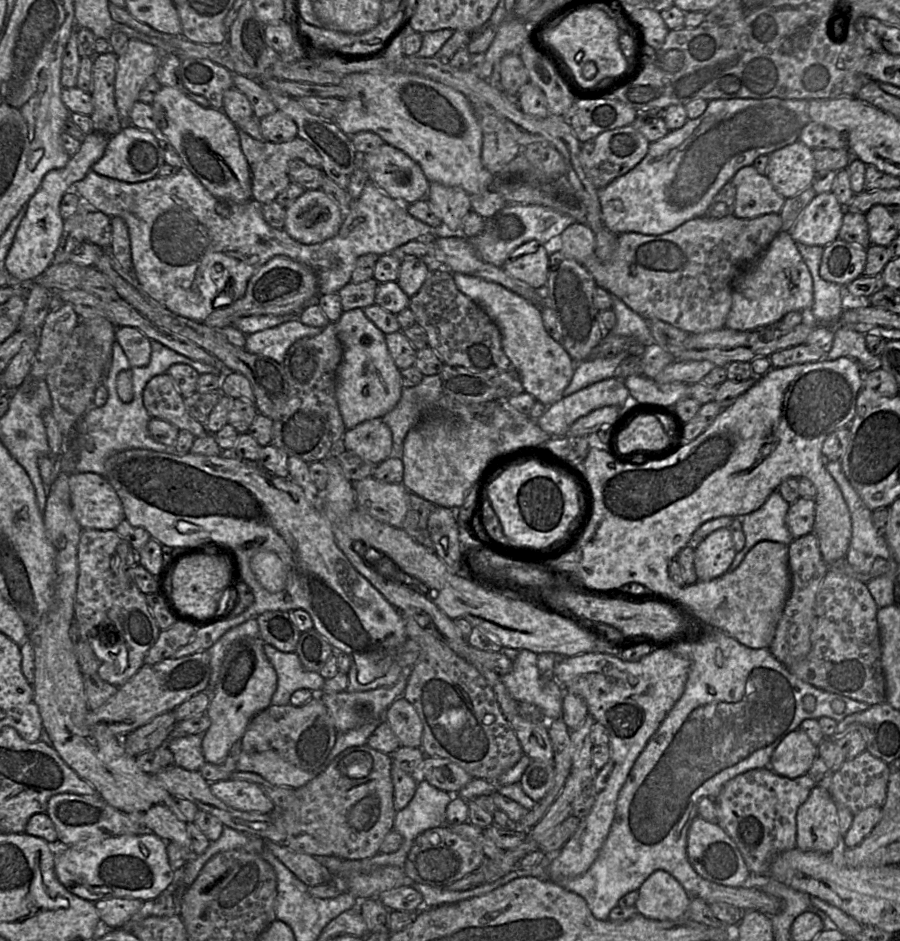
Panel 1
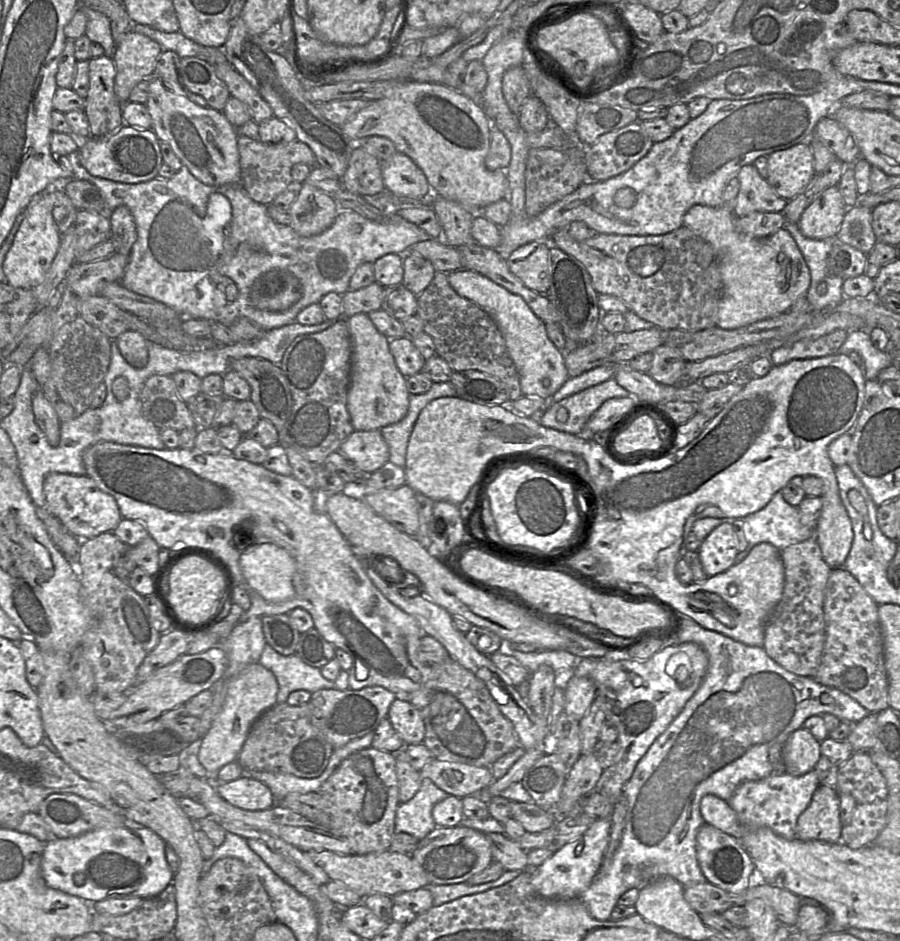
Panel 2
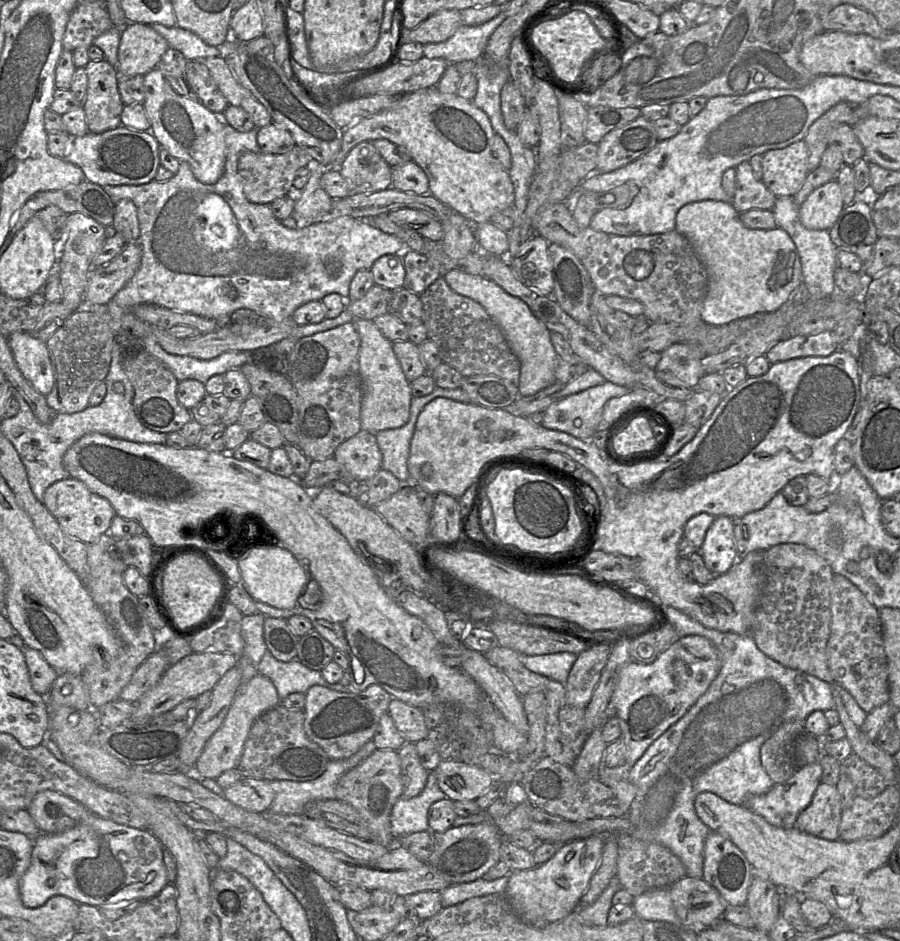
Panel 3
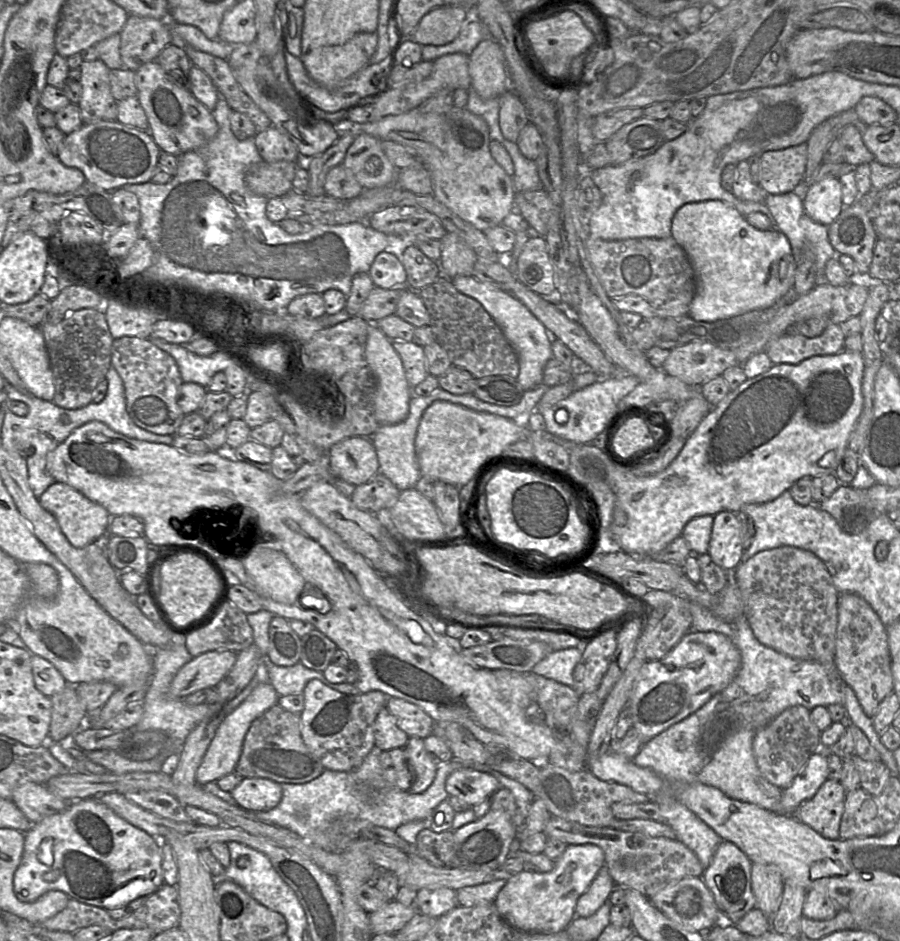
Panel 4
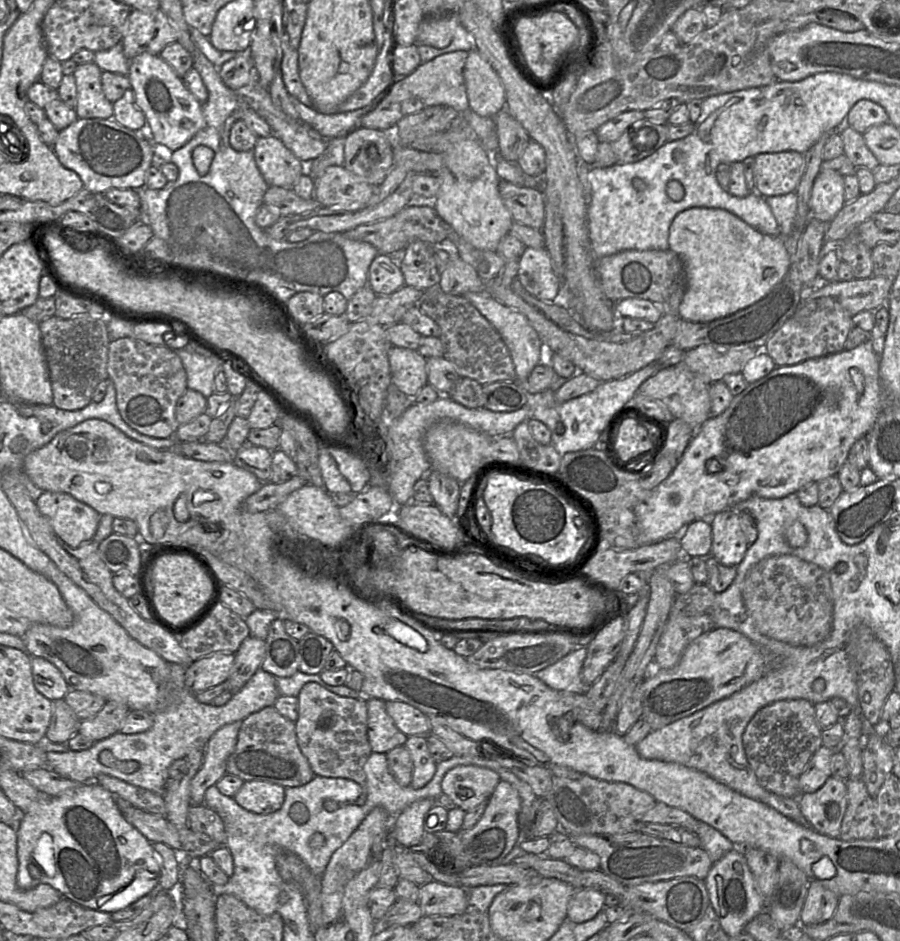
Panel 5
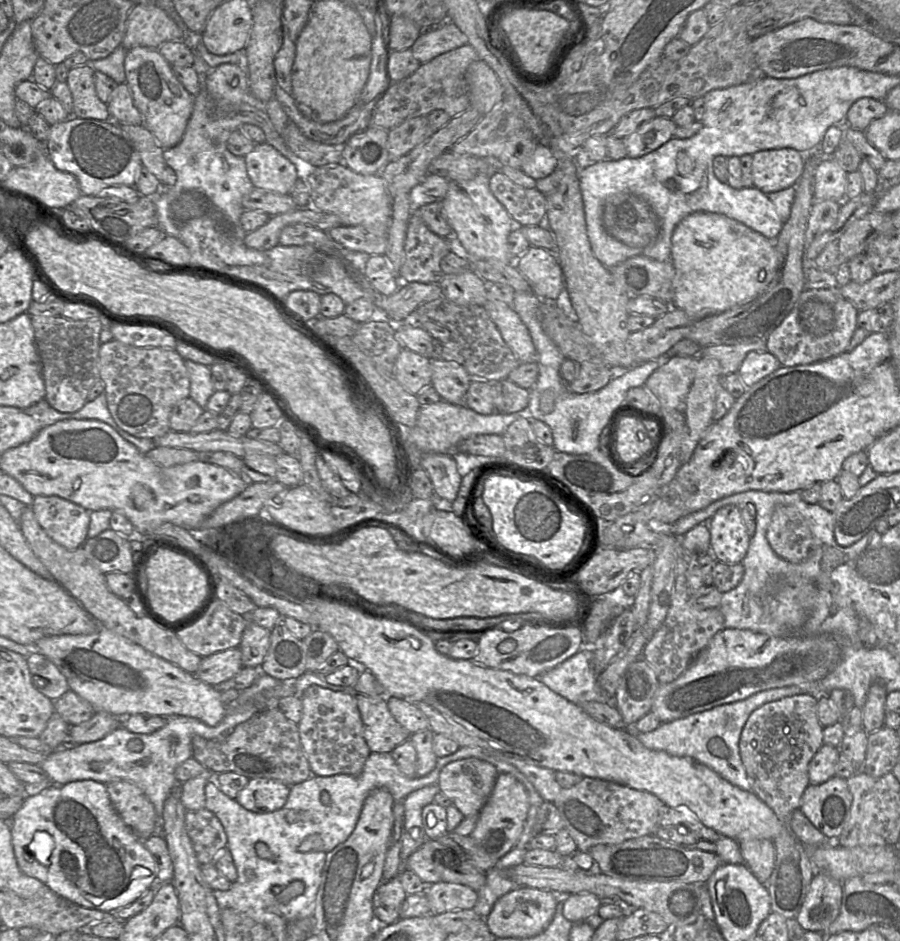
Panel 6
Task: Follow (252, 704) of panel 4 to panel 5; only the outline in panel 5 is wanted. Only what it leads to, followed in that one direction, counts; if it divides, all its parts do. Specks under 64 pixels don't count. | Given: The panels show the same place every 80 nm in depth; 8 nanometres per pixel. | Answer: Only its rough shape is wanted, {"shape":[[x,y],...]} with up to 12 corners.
{"shape":[[242,721],[226,724],[208,740],[190,783],[191,805],[226,773]]}

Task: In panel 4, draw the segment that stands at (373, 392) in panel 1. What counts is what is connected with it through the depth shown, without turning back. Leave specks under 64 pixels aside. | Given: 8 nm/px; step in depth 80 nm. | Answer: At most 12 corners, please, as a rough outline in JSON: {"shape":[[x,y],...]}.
{"shape":[[370,323],[365,359],[379,425],[404,421],[412,389],[392,341]]}

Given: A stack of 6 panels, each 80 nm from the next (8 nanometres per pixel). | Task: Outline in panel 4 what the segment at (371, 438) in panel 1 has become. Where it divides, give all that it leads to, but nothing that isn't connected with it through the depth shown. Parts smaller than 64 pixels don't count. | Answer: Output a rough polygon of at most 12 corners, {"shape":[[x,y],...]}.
{"shape":[[368,437],[327,451],[331,478],[354,486],[379,473]]}

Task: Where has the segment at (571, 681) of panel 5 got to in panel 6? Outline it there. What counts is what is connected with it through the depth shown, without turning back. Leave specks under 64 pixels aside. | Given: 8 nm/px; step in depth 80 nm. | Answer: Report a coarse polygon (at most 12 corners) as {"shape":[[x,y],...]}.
{"shape":[[579,651],[536,678],[577,705],[614,704]]}

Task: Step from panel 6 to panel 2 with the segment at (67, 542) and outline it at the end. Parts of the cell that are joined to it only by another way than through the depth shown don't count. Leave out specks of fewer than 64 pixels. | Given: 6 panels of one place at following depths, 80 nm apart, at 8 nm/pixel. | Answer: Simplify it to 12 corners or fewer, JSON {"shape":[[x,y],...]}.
{"shape":[[50,473],[47,509],[80,540],[113,532],[115,498],[87,475]]}

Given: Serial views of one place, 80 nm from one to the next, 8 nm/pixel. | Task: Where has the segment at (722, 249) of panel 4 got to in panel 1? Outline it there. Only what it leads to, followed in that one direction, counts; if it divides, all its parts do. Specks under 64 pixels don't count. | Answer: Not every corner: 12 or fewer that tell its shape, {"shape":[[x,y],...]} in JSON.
{"shape":[[788,231],[734,281],[725,327],[811,309],[813,279]]}

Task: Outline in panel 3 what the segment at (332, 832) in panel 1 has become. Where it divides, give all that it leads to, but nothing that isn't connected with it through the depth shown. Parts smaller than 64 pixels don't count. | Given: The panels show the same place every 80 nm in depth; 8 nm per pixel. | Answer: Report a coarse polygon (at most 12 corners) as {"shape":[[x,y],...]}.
{"shape":[[376,749],[341,776],[335,798],[394,845],[390,815],[403,796],[398,751]]}

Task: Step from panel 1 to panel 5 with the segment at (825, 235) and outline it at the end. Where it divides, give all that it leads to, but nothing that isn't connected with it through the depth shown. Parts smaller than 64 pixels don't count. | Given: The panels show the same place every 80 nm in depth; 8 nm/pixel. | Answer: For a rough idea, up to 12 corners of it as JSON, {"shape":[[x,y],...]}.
{"shape":[[820,170],[811,217],[829,223],[845,203],[844,176]]}

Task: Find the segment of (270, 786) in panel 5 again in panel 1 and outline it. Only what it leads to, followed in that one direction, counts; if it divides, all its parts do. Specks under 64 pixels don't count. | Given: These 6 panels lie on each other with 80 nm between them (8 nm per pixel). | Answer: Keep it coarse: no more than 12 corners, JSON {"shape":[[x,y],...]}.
{"shape":[[223,780],[210,790],[227,806],[264,814],[276,809],[252,782]]}

